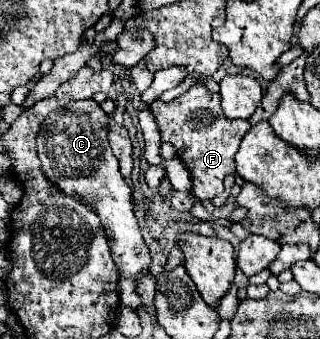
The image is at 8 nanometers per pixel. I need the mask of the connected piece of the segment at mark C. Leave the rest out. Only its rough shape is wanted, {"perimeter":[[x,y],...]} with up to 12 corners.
{"perimeter":[[76,100],[36,136],[48,180],[94,210],[120,278],[140,276],[150,252],[106,140],[108,116]]}

